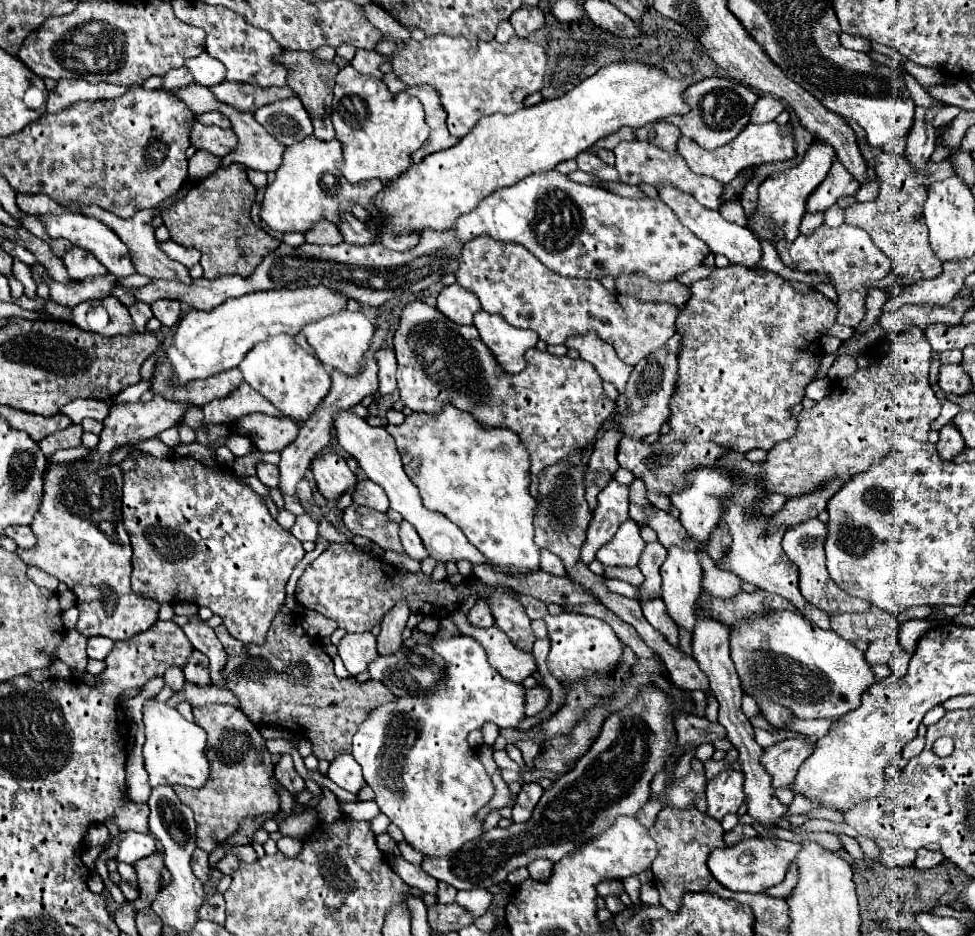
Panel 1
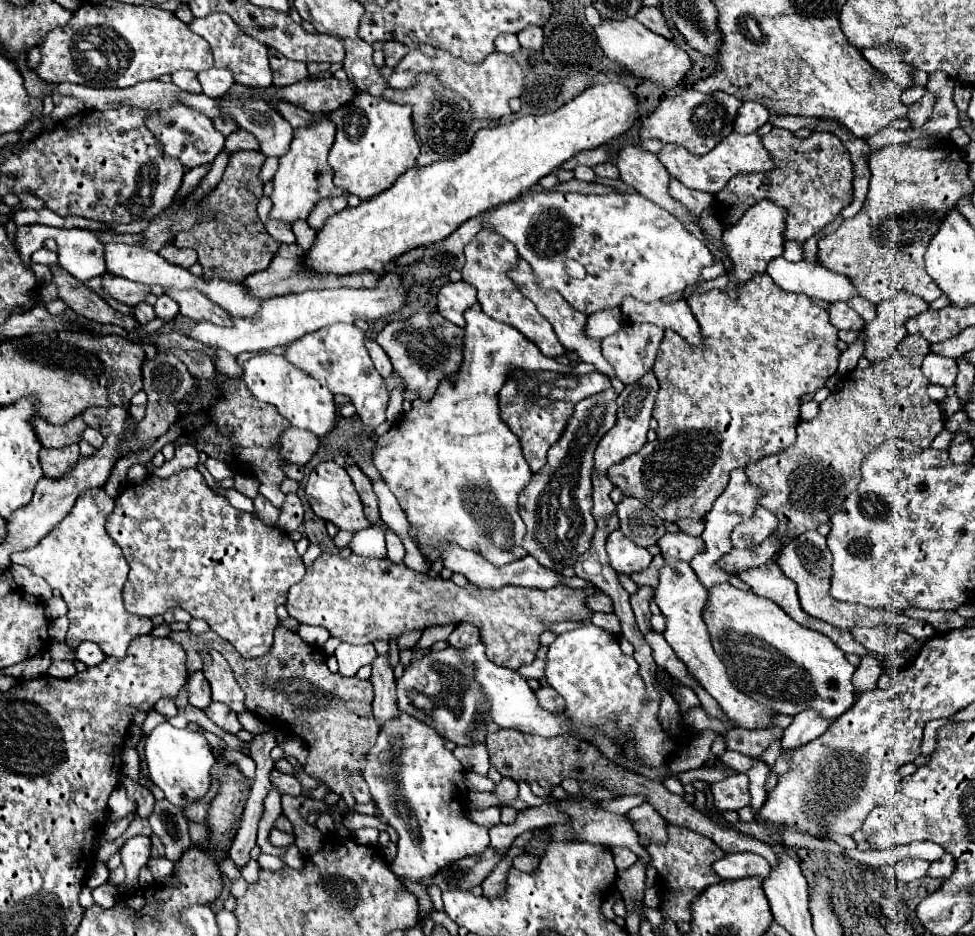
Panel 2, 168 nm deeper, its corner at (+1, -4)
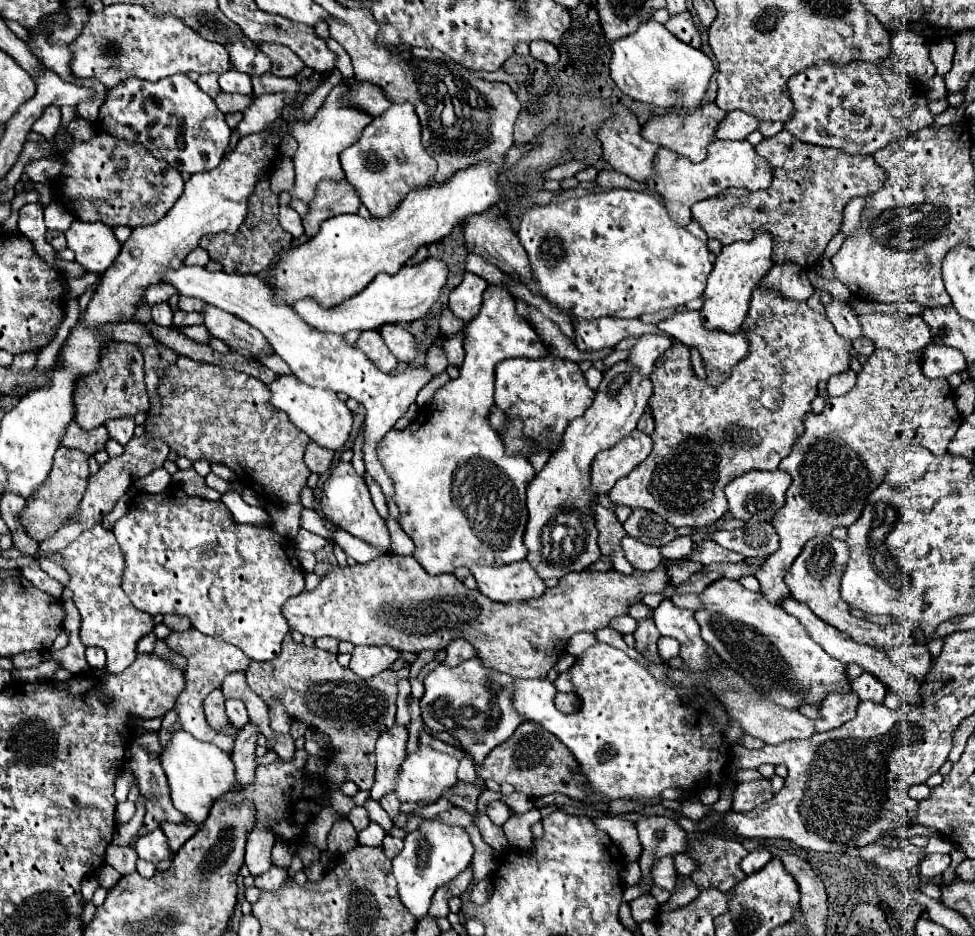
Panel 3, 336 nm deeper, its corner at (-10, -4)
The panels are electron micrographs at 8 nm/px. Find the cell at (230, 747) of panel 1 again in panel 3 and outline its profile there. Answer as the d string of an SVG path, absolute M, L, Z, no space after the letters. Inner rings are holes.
M226 700L226 712L234 728L244 728L248 724L246 706L240 700Z

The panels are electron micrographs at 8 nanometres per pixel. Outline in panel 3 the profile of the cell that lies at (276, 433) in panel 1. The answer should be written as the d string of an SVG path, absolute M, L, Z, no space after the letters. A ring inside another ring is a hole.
M314 442L308 444L306 454L304 454L304 462L310 468L310 472L314 472L318 476L328 474L332 460L334 460L334 452L330 452L326 448L318 448L318 444L314 444Z

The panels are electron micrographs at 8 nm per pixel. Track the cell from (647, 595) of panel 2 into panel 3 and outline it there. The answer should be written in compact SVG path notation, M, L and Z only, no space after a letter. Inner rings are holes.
M646 618L638 624L638 630L634 632L636 638L636 650L650 662L650 664L662 664L662 658L658 654L656 642L660 638L660 632L654 624L654 618Z

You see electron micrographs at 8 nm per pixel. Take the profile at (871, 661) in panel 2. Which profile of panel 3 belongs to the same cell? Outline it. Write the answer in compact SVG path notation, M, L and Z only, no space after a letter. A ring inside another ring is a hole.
M866 672L852 682L852 690L858 694L860 700L870 700L870 702L876 702L876 704L880 704L886 696L884 684L878 682L874 676L870 676Z

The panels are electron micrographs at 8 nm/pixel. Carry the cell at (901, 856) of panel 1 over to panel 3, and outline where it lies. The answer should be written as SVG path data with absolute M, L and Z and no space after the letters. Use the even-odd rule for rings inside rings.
M928 854L920 864L920 876L934 878L940 876L950 866L950 854Z

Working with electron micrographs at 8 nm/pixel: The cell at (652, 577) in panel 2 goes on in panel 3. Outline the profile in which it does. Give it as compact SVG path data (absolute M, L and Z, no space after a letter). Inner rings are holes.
M684 560L684 562L678 562L678 564L670 564L668 566L668 576L670 576L670 588L666 590L668 594L674 592L674 588L682 582L686 582L694 572L702 570L702 564L700 562L692 562L692 560Z

